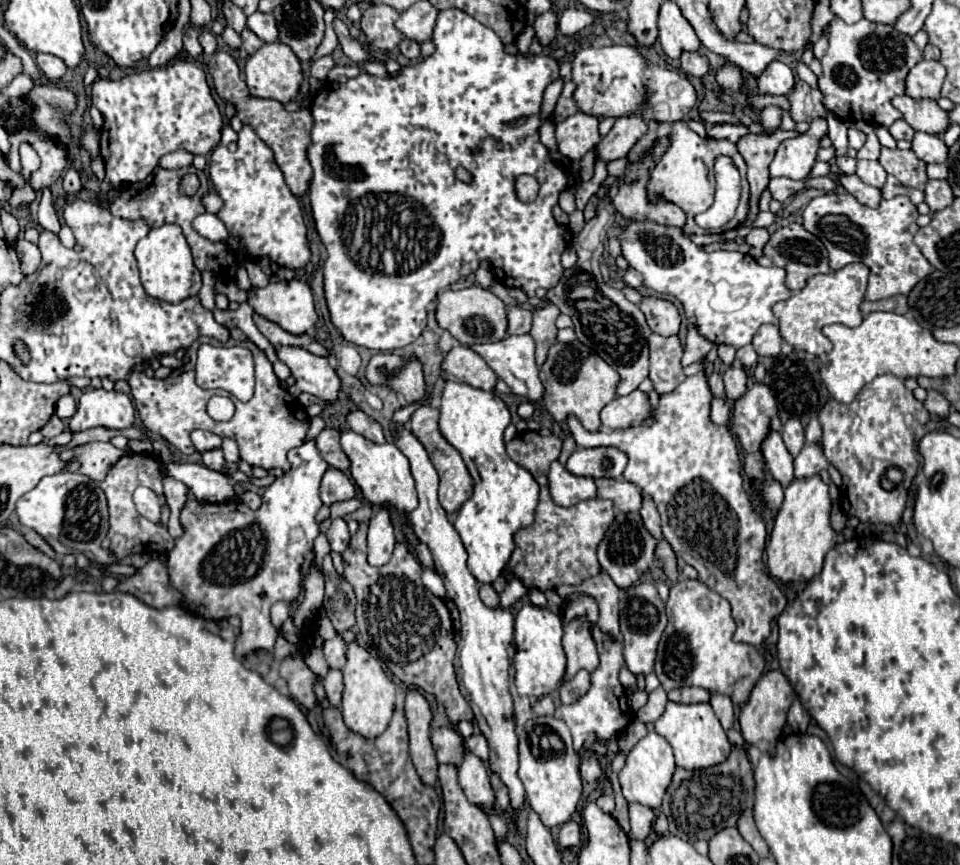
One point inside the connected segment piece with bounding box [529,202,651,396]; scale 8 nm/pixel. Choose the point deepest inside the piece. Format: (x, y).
(601, 314)

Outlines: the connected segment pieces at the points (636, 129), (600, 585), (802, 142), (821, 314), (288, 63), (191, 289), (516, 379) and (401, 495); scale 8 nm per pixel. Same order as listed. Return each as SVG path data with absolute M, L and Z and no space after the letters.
M621 116L617 118L611 132L597 144L595 154L605 162L627 156L627 152L643 138L647 132L647 122L643 116Z
M599 572L597 576L589 578L579 586L559 586L555 588L555 592L561 598L567 598L573 592L583 592L587 596L593 596L601 612L597 626L609 636L615 636L615 638L621 636L619 634L619 588L617 584L613 584L607 572Z
M817 118L811 122L805 134L791 140L783 140L775 152L773 162L769 164L769 176L803 180L815 164L817 142L826 132L828 132L827 120Z
M847 264L835 272L811 276L803 290L793 294L789 300L777 302L773 306L773 312L779 318L779 330L781 330L783 340L789 346L797 350L805 350L815 356L831 352L833 344L829 344L821 328L827 324L835 324L835 322L855 328L863 322L859 304L863 302L863 294L867 288L867 276L869 276L869 268L865 264Z
M273 42L273 44L263 44L255 54L251 54L247 58L245 80L247 80L249 92L253 96L271 98L271 100L277 100L281 104L287 104L299 94L299 86L301 86L301 80L303 80L303 70L301 70L301 62L297 60L295 52L287 44Z
M163 224L159 228L151 228L149 236L141 238L135 248L135 258L141 272L143 288L149 296L177 304L187 300L189 296L197 296L201 290L201 272L193 264L193 256L189 244L177 228L177 224Z
M521 334L521 336L507 336L505 340L499 342L489 342L489 344L475 344L471 346L493 370L499 378L503 378L503 382L511 388L513 394L521 396L523 400L535 402L543 398L543 384L539 380L539 368L535 364L535 342L529 334Z
M347 430L341 432L341 446L351 460L351 468L349 468L351 478L361 488L363 498L367 502L371 502L373 506L393 508L407 514L413 512L413 508L417 508L417 492L415 492L413 476L409 472L409 460L405 460L405 454L397 448L395 442L373 444L363 436Z

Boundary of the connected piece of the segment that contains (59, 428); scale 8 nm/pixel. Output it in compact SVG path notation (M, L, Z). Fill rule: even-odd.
M55 414L39 432L45 436L45 440L49 440L49 438L55 438L55 436L59 436L61 432L65 430L65 422Z

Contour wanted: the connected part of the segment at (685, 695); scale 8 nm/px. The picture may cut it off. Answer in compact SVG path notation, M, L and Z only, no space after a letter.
M679 688L679 690L671 690L669 700L673 702L681 702L681 704L695 704L695 702L709 702L709 692L705 688Z

